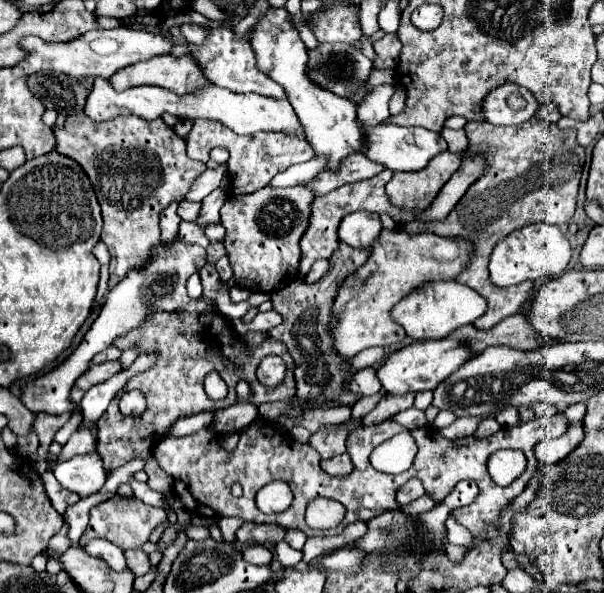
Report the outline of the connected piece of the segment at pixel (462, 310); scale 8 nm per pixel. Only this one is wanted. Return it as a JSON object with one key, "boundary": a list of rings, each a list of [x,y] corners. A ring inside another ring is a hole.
{"boundary":[[[427,281],[425,285],[413,289],[405,299],[401,299],[393,309],[391,317],[395,323],[399,323],[409,337],[415,341],[423,339],[443,339],[447,333],[471,325],[475,319],[479,319],[487,309],[485,299],[467,285],[457,285],[455,281]]]}

